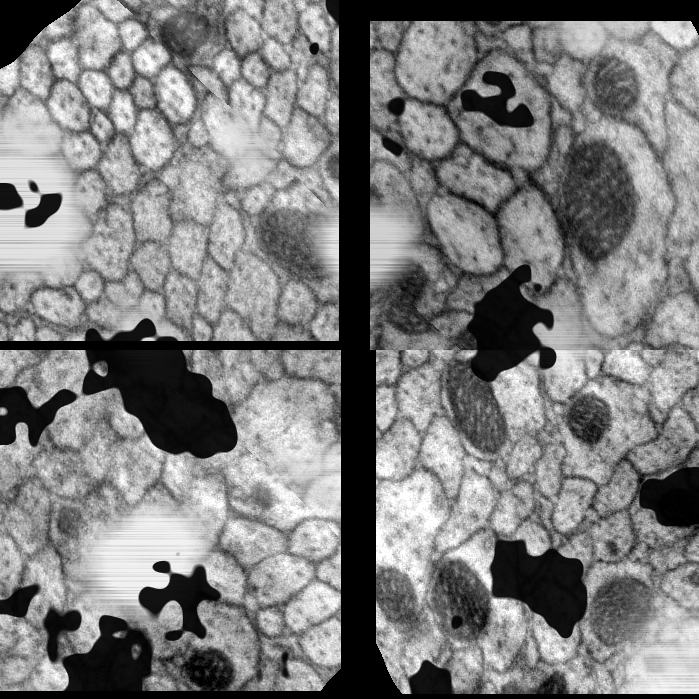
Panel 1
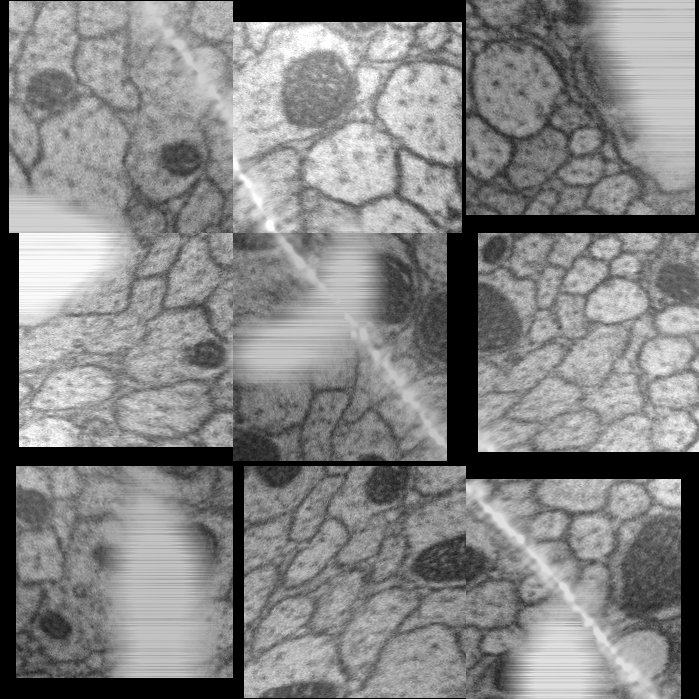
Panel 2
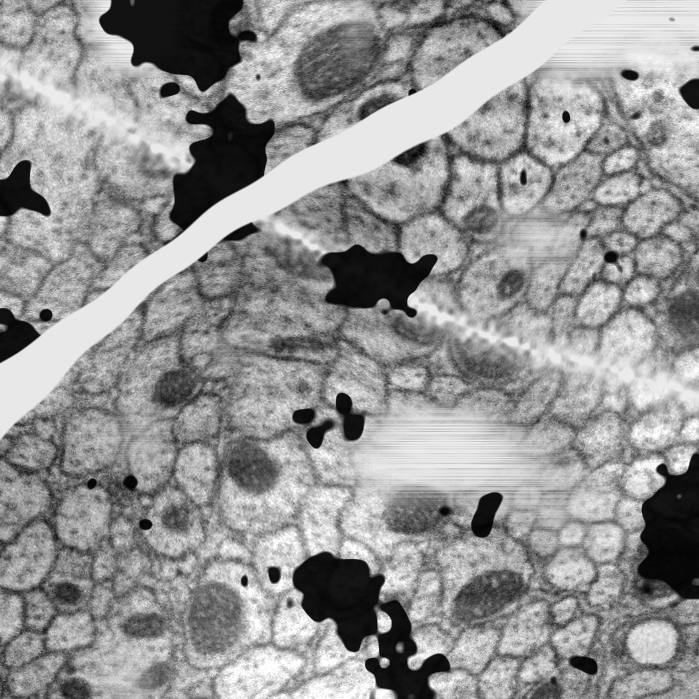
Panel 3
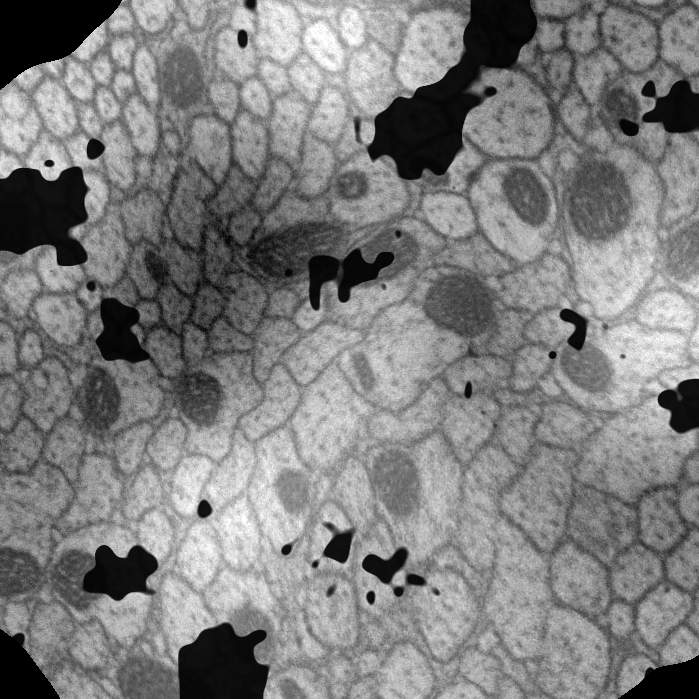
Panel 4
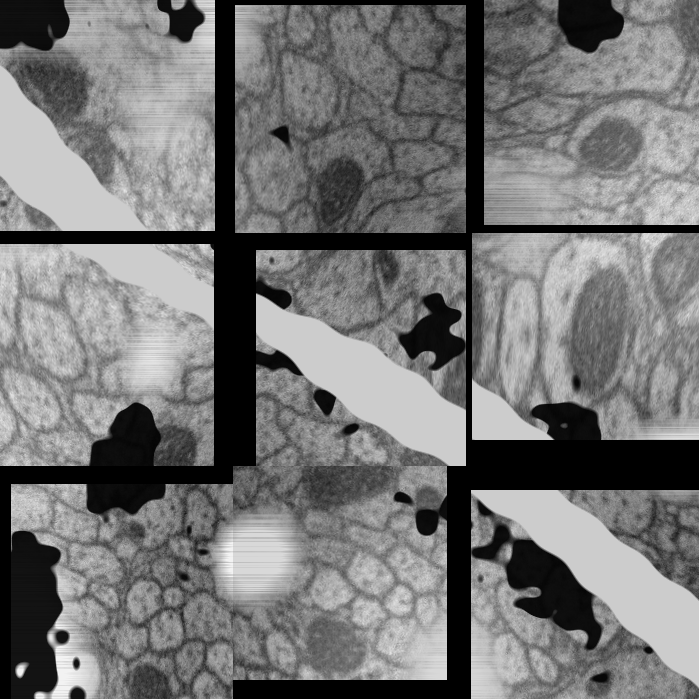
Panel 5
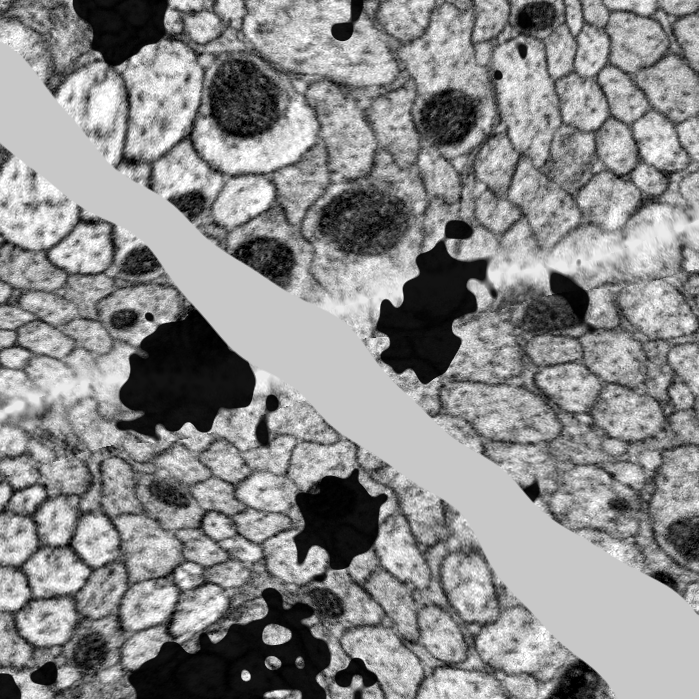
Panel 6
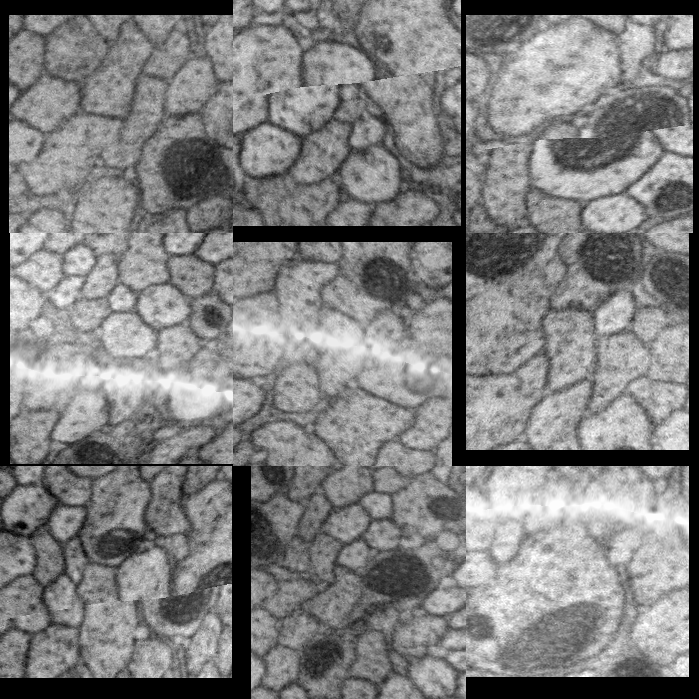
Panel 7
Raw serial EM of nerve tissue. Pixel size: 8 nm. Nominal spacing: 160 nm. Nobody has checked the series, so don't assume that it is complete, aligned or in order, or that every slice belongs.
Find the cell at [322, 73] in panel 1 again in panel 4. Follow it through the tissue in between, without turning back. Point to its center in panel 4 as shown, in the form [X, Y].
[330, 116]

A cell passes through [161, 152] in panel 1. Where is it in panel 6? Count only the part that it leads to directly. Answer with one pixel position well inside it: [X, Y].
[8, 441]

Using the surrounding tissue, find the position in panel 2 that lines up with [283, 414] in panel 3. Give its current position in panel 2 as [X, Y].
[292, 410]

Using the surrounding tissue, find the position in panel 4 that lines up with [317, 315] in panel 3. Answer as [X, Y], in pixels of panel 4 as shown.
[393, 334]

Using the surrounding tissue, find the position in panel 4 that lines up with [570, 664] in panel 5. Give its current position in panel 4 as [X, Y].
[377, 7]

